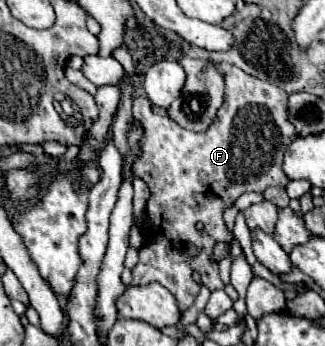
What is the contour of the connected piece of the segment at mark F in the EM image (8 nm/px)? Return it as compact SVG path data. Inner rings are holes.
M225 66L225 102L219 108L215 122L205 132L191 132L181 128L169 116L157 116L151 112L149 98L133 98L133 118L143 130L139 140L139 156L135 160L135 174L141 176L149 190L151 198L147 202L149 226L143 228L145 244L139 250L139 262L131 270L133 284L151 284L159 282L165 286L177 300L179 312L185 312L197 298L201 286L209 290L219 290L225 284L219 278L219 264L213 260L213 248L219 242L233 242L233 232L223 220L223 212L235 204L235 200L245 192L265 192L265 188L285 188L291 178L283 172L283 156L289 144L297 138L295 126L289 120L289 94L261 78L255 78L235 66ZM195 224L205 224L205 234L197 232ZM189 248L197 248L197 254L191 254ZM193 270L201 274L201 282L193 280Z

